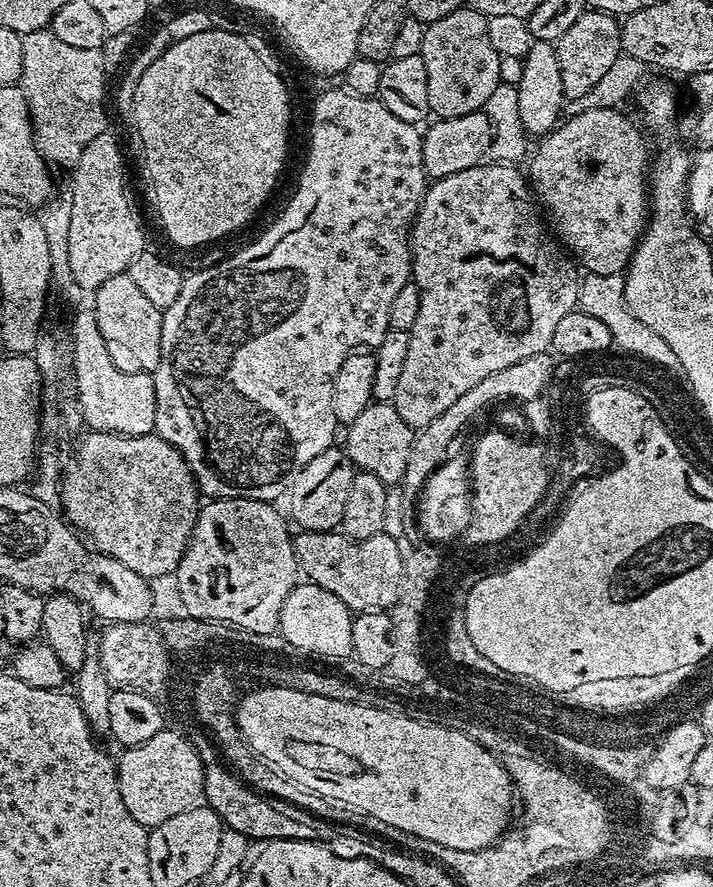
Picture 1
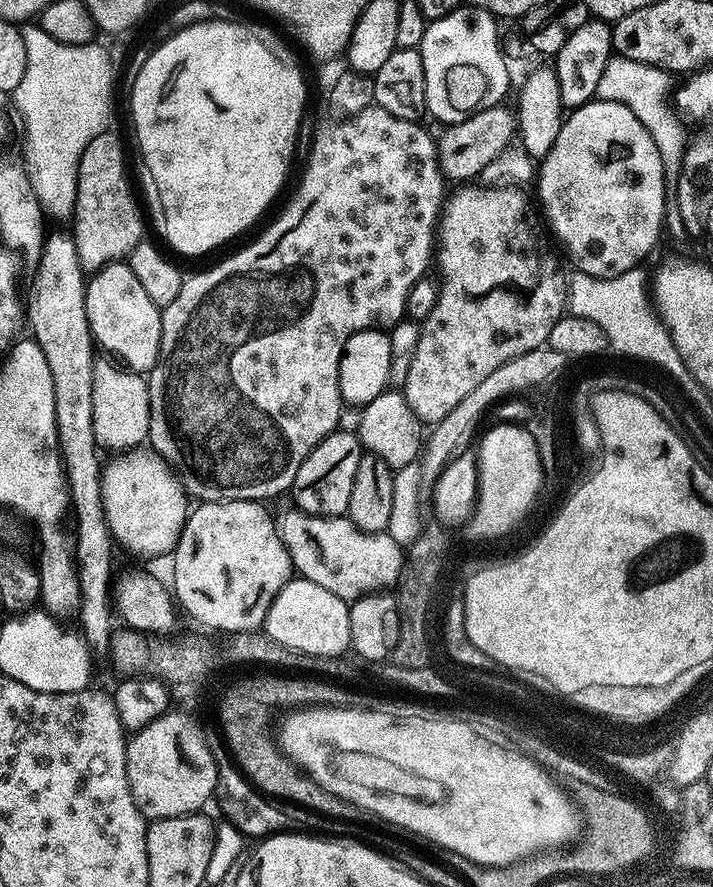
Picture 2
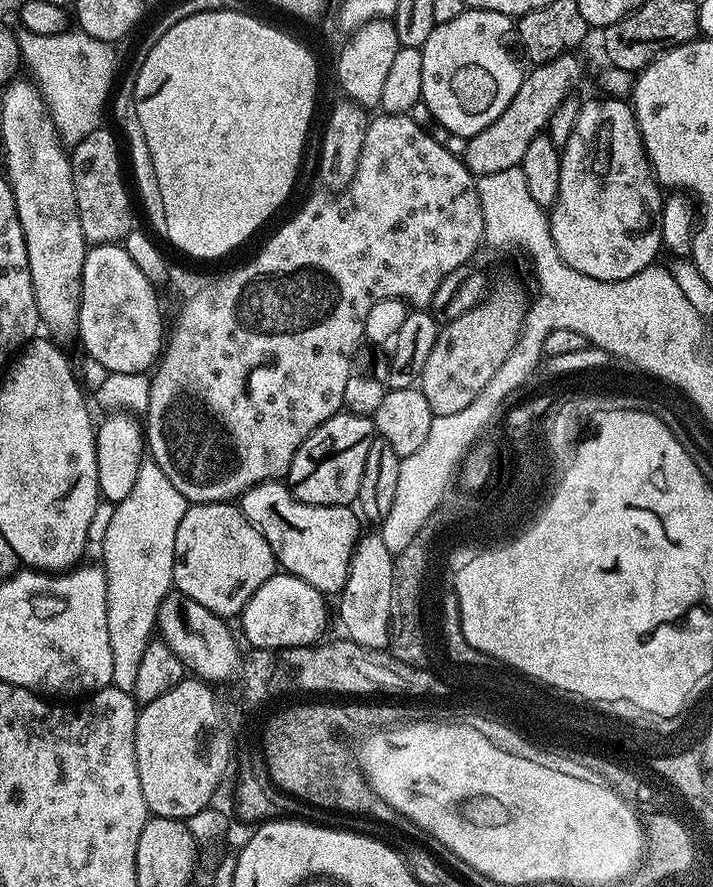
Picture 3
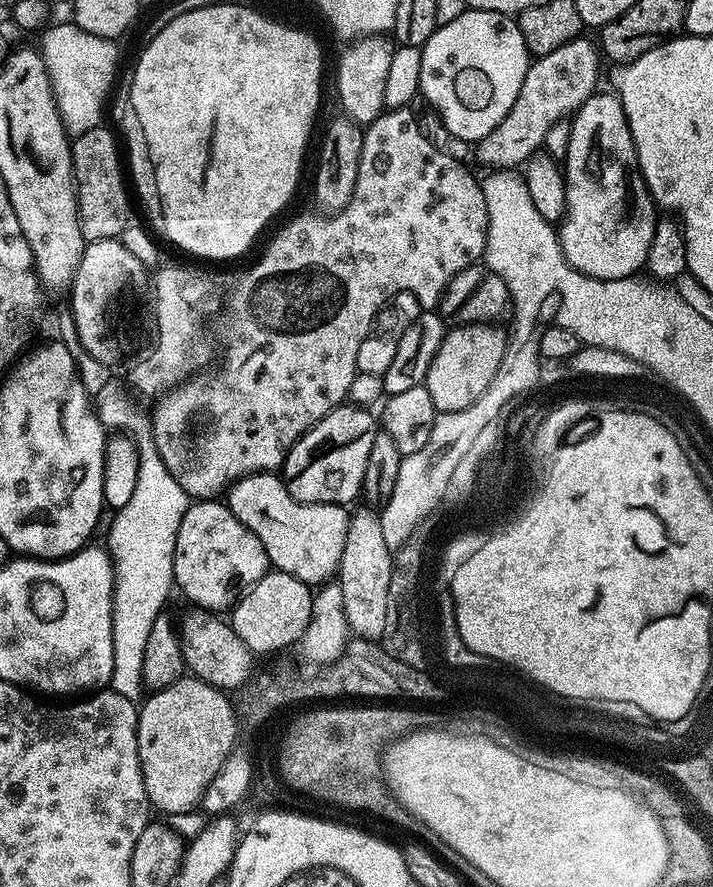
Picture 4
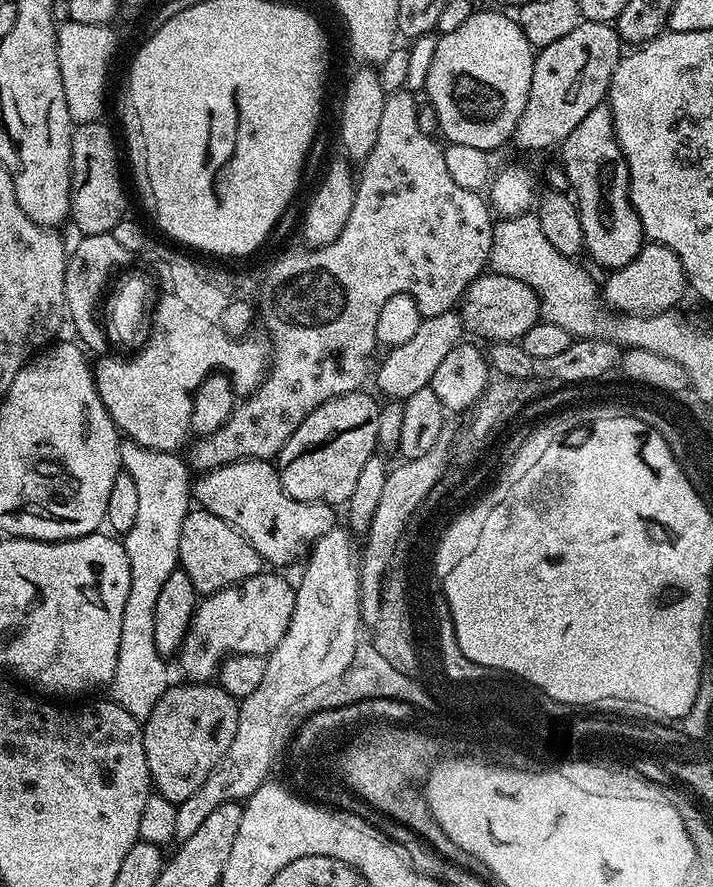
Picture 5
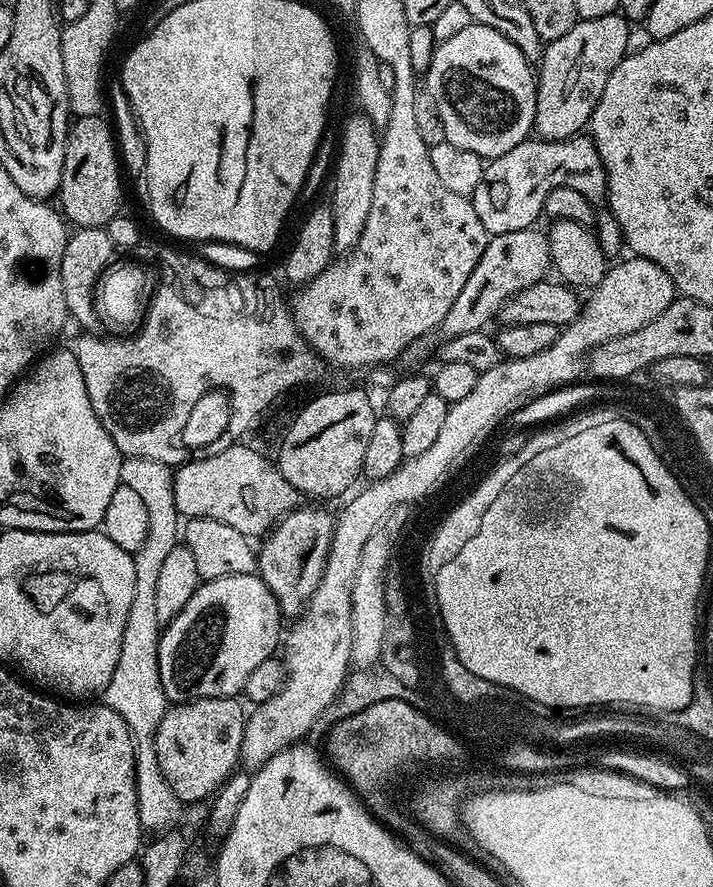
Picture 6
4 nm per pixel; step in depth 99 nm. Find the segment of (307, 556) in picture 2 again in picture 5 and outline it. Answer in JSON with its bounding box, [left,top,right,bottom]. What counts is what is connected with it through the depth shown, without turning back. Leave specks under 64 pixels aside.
[194,460,337,564]

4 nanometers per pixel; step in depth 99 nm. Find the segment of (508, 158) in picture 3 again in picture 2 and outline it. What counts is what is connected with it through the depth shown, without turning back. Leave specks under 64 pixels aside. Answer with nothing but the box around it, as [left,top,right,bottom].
[436,103,517,181]

